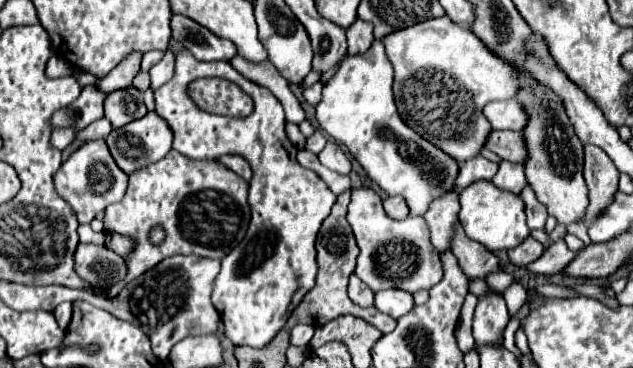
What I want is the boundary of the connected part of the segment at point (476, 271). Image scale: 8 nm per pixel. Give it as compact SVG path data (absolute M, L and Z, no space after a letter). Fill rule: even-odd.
M456 225L456 235L452 239L452 253L458 259L458 265L462 265L462 271L466 273L468 281L472 279L486 279L490 273L500 271L500 263L494 253L490 253L480 243L466 237L460 225Z

